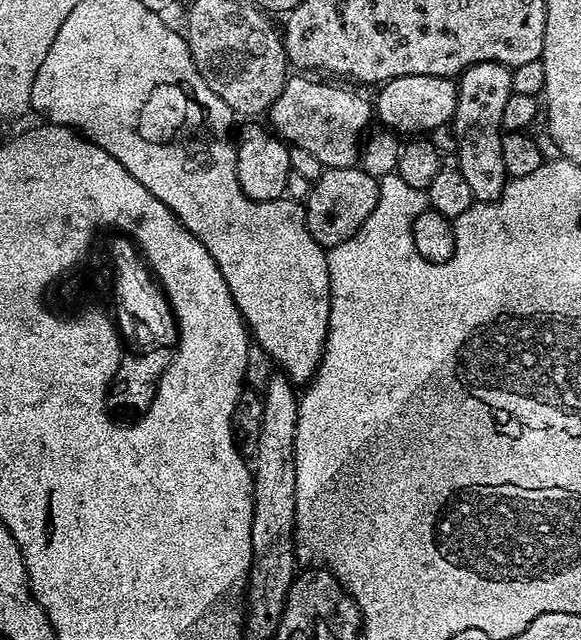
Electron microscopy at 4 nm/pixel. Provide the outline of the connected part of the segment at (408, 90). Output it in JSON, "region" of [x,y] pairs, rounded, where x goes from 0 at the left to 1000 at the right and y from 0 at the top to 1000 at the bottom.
{"region":[[[685,119],[659,130],[644,152],[644,178],[652,195],[673,200],[688,213],[737,213],[747,200],[768,197],[776,192],[778,178],[785,173],[785,138],[787,130],[775,122],[761,119]]]}

